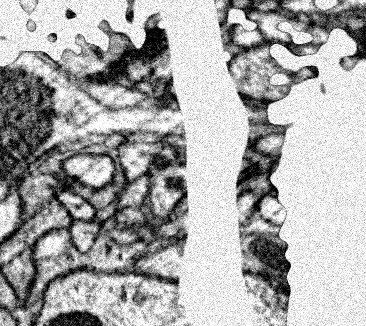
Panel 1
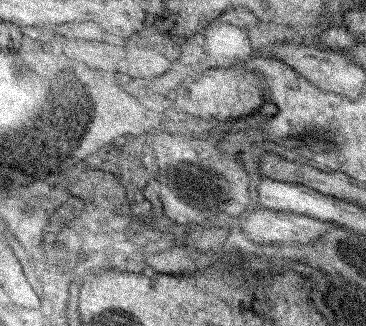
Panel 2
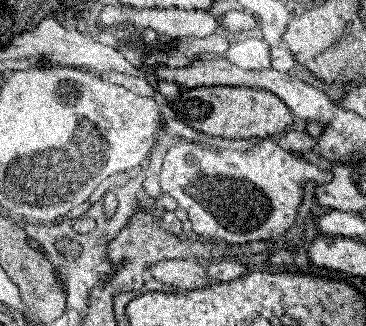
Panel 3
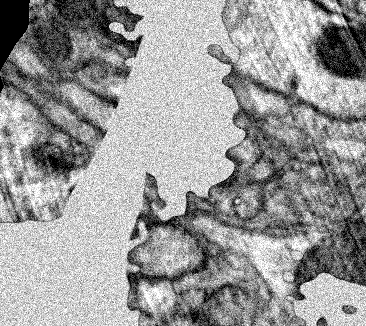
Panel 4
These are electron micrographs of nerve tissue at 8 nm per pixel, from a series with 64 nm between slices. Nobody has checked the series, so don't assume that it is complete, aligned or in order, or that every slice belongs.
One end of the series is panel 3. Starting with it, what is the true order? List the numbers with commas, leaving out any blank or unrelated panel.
3, 2, 4, 1

